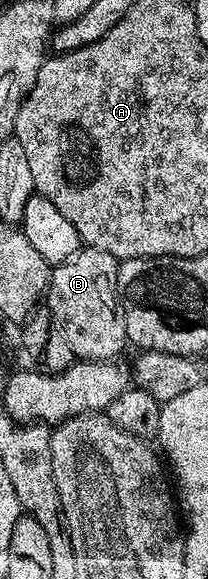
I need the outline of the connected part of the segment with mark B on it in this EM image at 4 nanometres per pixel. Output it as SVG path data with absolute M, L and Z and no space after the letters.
M84 246L78 252L74 252L74 256L51 267L46 291L46 309L56 321L56 327L60 329L62 336L66 336L77 359L85 362L110 362L119 359L124 346L129 345L122 309L122 294L116 289L120 263L121 259L110 256L110 252L102 252L93 246Z

